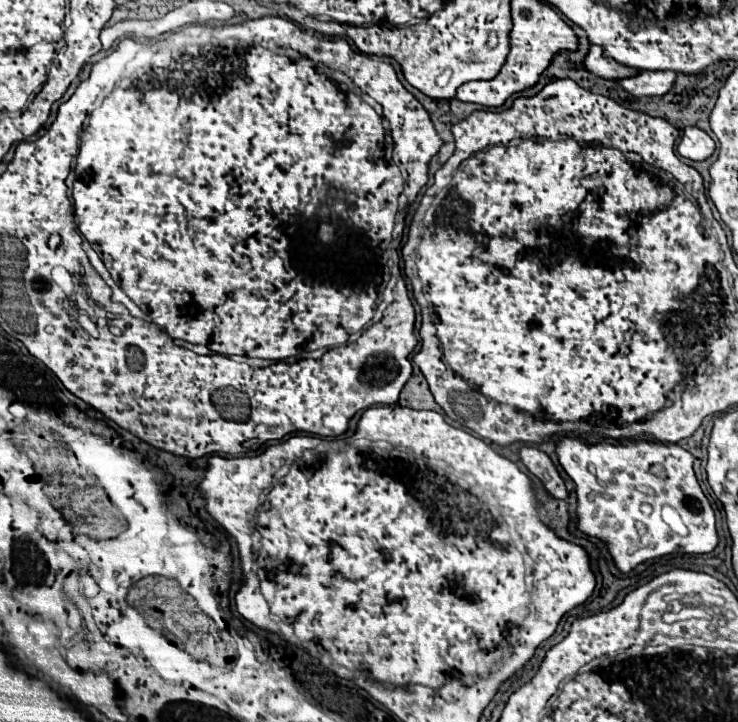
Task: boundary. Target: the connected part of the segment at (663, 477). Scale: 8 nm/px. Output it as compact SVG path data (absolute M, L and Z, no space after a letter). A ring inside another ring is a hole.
M571 434L565 435L556 442L556 454L560 458L560 466L564 468L564 472L574 480L574 484L578 484L576 488L576 494L578 494L578 510L576 510L576 516L578 516L578 522L576 522L576 528L580 532L584 532L586 536L592 536L592 538L598 538L606 544L606 548L610 550L610 556L616 564L616 568L620 572L630 572L632 568L636 568L638 564L646 562L646 560L652 560L652 558L662 558L666 554L710 554L716 546L718 546L718 532L716 532L716 518L714 518L714 510L708 502L708 498L704 496L696 476L694 476L694 470L692 470L692 462L694 462L694 456L680 448L676 443L661 443L652 441L647 437L638 437L636 442L632 439L624 440L618 443L610 444L608 442L598 442L598 444L586 444L579 438L570 436ZM642 504L648 504L650 506L650 514L644 514L642 512Z

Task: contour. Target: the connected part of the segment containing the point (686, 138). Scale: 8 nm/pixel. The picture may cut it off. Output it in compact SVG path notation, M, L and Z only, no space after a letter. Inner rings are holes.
M690 126L684 130L682 142L678 146L680 156L688 158L688 160L708 160L716 150L714 140L700 128Z

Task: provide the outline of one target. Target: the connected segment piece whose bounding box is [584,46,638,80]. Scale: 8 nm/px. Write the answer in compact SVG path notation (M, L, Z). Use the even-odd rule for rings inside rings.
M590 46L584 66L588 72L606 80L622 80L638 74L636 68L626 68L624 64L618 64L614 58L608 58L600 46Z

